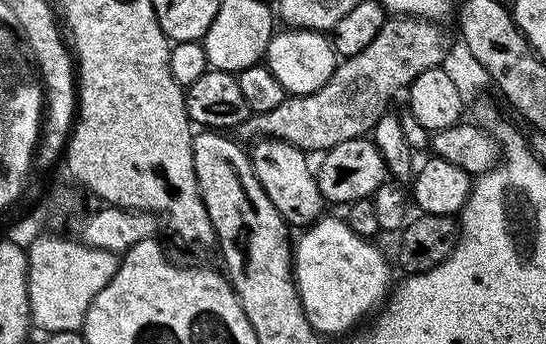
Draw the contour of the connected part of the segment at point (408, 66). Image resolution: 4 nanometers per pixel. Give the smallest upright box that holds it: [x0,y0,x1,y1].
[240,16,446,152]

